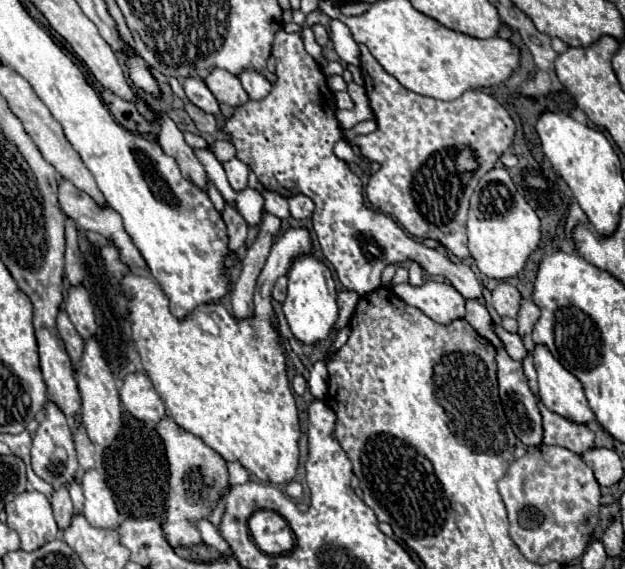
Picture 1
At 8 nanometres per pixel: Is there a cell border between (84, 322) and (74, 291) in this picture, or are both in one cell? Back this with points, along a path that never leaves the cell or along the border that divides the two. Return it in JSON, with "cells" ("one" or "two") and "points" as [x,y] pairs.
{"cells":"one","points":[[87,317]]}

